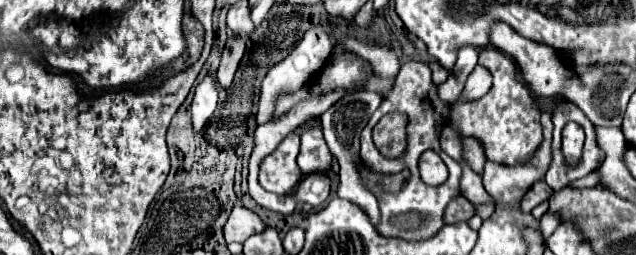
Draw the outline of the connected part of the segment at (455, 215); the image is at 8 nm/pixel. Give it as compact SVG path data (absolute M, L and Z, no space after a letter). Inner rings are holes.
M458 196L458 198L446 208L444 222L446 222L446 224L452 224L452 222L458 222L458 220L470 220L474 214L476 214L476 208L474 208L464 196Z

